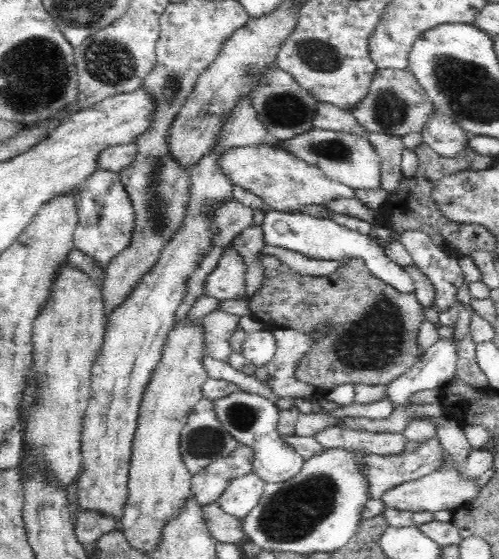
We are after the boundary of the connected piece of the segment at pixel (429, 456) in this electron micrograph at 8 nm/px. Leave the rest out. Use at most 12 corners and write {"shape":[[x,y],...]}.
{"shape":[[436,435],[412,452],[358,455],[368,498],[443,468]]}

